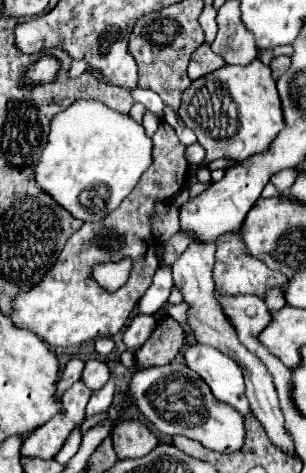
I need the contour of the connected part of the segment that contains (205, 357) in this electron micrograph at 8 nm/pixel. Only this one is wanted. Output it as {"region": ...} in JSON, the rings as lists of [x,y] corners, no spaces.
{"region":[[[188,343],[184,349],[186,365],[196,371],[212,389],[218,401],[224,401],[248,417],[250,405],[244,395],[244,379],[236,361],[202,343]]]}

